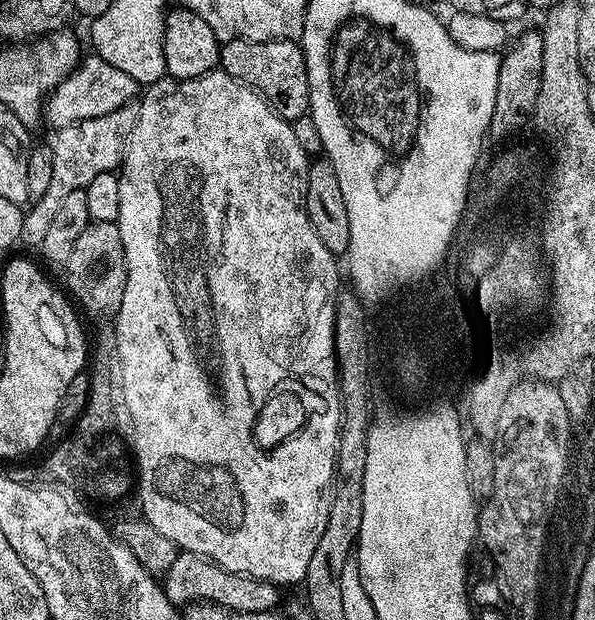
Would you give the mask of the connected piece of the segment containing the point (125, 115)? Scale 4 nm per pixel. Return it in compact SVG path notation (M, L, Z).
M135 104L118 107L118 111L110 111L110 115L98 115L98 119L86 119L67 125L64 129L55 130L56 138L50 141L54 155L54 176L50 178L50 187L42 199L31 202L24 215L23 244L39 247L42 239L46 239L46 231L54 220L54 211L58 211L62 199L70 195L70 191L85 189L94 179L94 175L110 173L121 168L124 150L128 147L128 137L136 126Z

